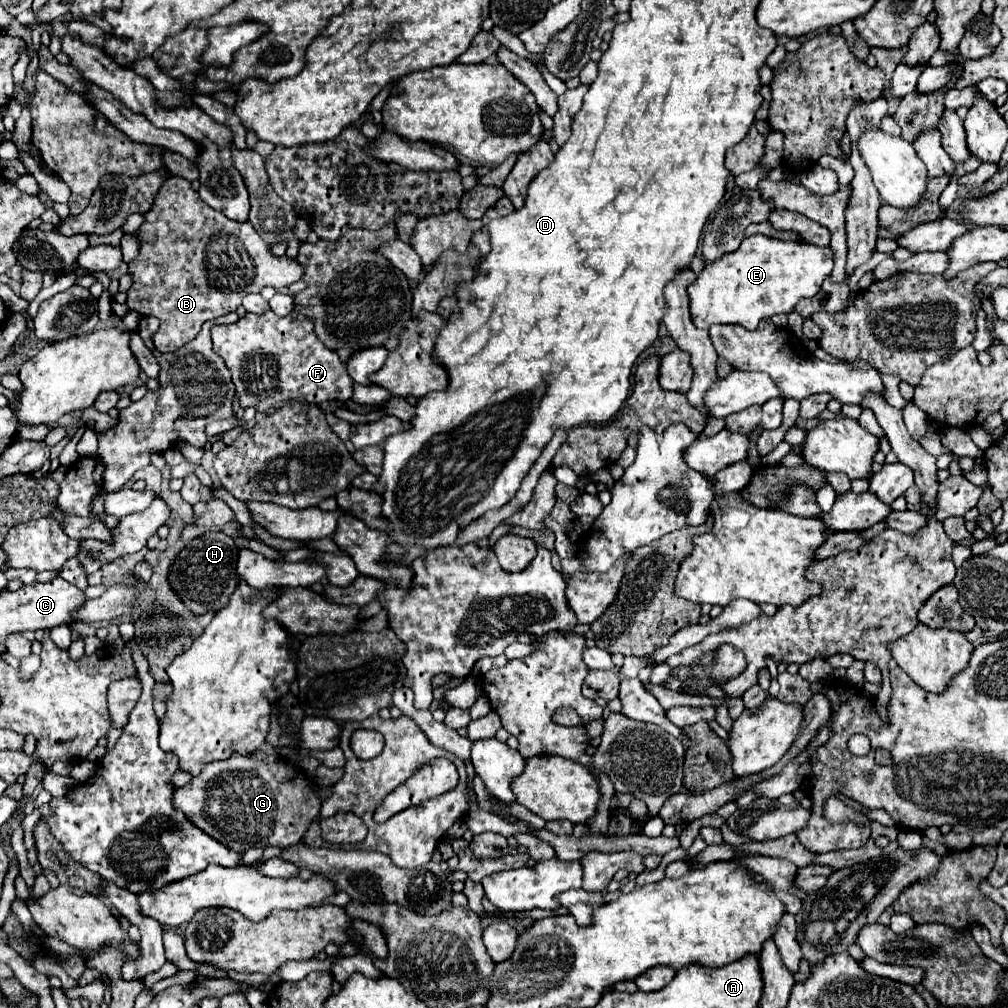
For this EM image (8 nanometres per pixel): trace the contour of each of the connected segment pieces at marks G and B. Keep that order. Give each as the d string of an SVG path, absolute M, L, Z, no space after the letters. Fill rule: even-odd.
M255 752L249 756L231 756L203 766L201 774L173 792L173 806L181 810L199 830L227 846L243 852L247 848L293 846L299 844L307 826L319 816L323 796L309 782L305 772L291 768L275 752Z
M169 176L169 178L163 182L161 190L157 192L153 208L151 208L143 218L145 218L145 220L143 220L141 228L137 230L137 238L139 238L139 244L141 244L139 254L137 254L135 260L131 260L131 262L127 264L127 272L133 276L133 286L127 290L127 306L129 306L131 310L139 312L141 316L157 316L157 318L161 320L161 326L159 326L157 334L153 336L153 344L155 344L155 348L157 348L159 352L175 352L175 350L179 350L181 346L185 346L187 342L191 342L191 340L195 338L195 334L199 334L203 322L213 320L213 318L219 318L219 316L225 316L225 314L229 314L229 312L235 312L237 306L241 306L241 300L243 300L245 294L261 292L261 288L265 288L265 286L287 288L287 286L291 286L293 282L299 282L299 280L303 278L303 266L301 266L297 260L287 258L287 256L283 256L283 258L273 256L271 250L269 250L269 246L259 238L259 234L255 234L255 230L253 230L253 226L251 226L249 222L243 222L243 224L231 222L231 220L225 218L221 212L217 212L217 210L213 210L211 206L207 206L207 204L199 198L199 194L191 188L191 182L185 180L185 178Z

